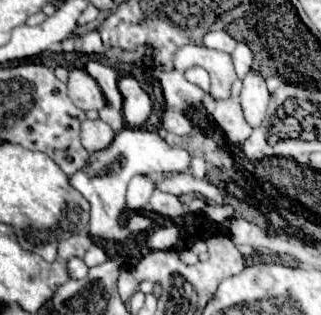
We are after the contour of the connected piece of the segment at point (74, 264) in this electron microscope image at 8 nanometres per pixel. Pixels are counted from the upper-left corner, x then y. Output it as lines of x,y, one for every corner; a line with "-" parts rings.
70,259
68,261
68,271
72,275
72,279
84,279
88,273
88,267
82,259

